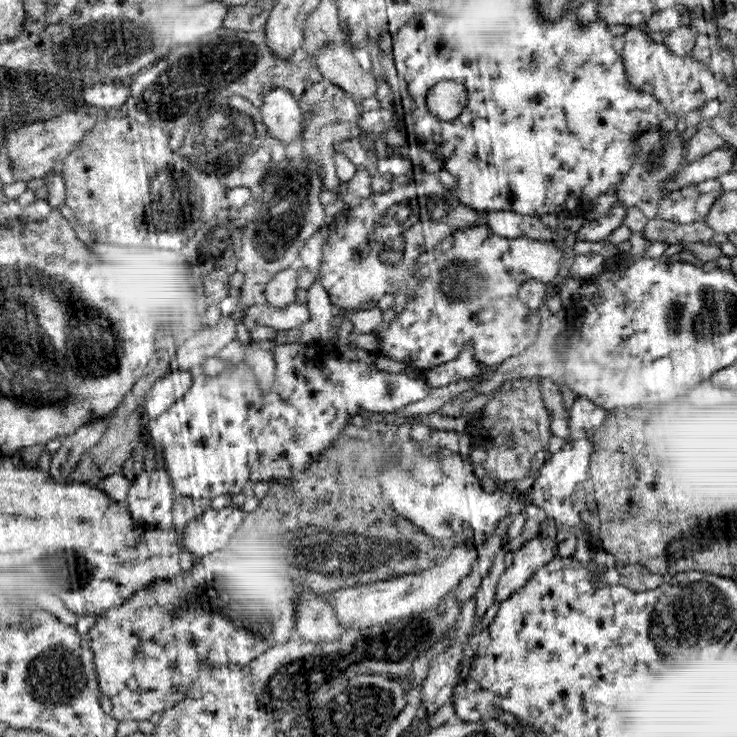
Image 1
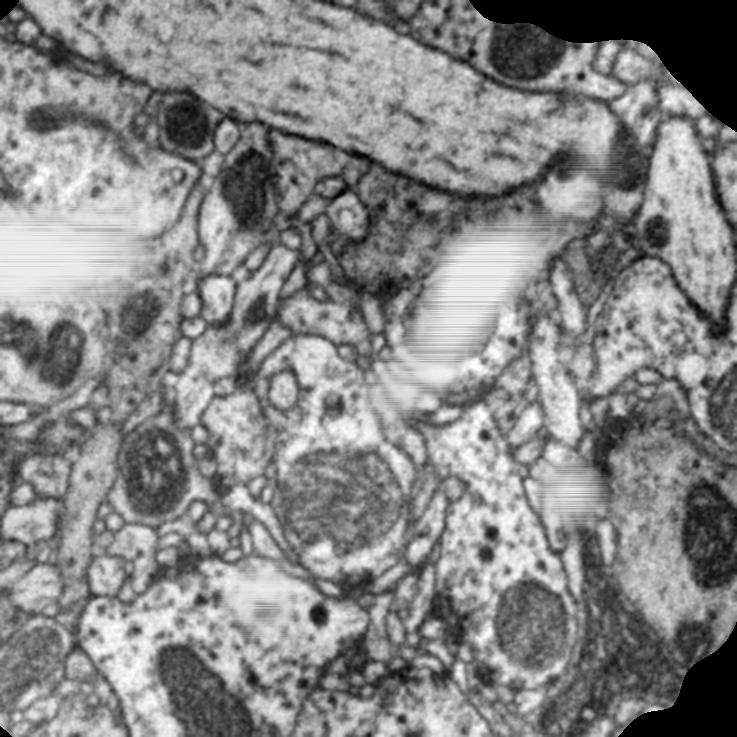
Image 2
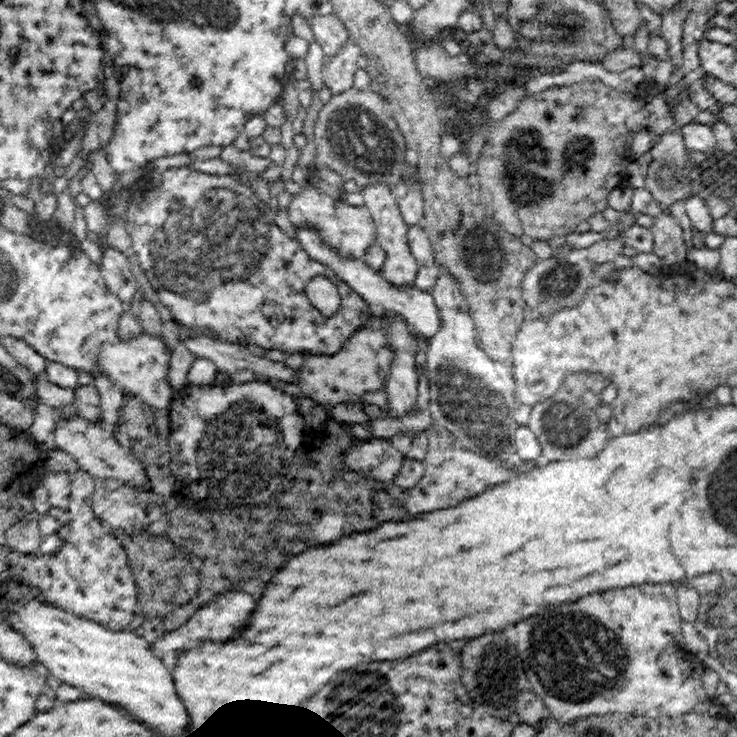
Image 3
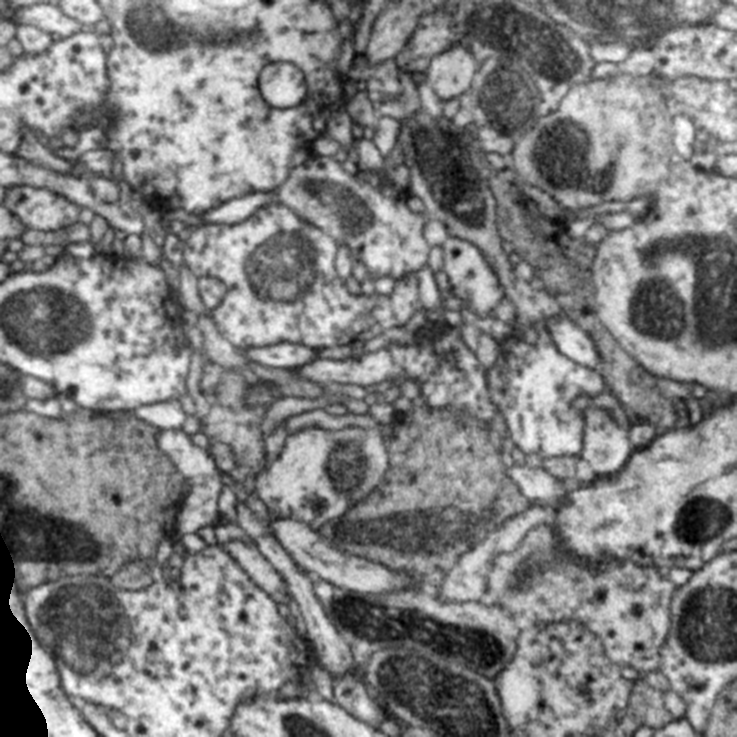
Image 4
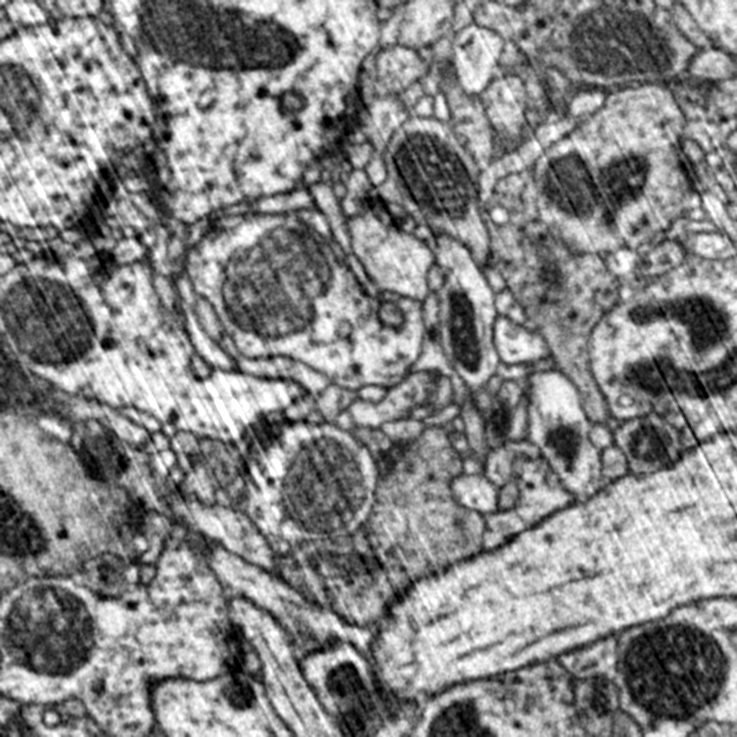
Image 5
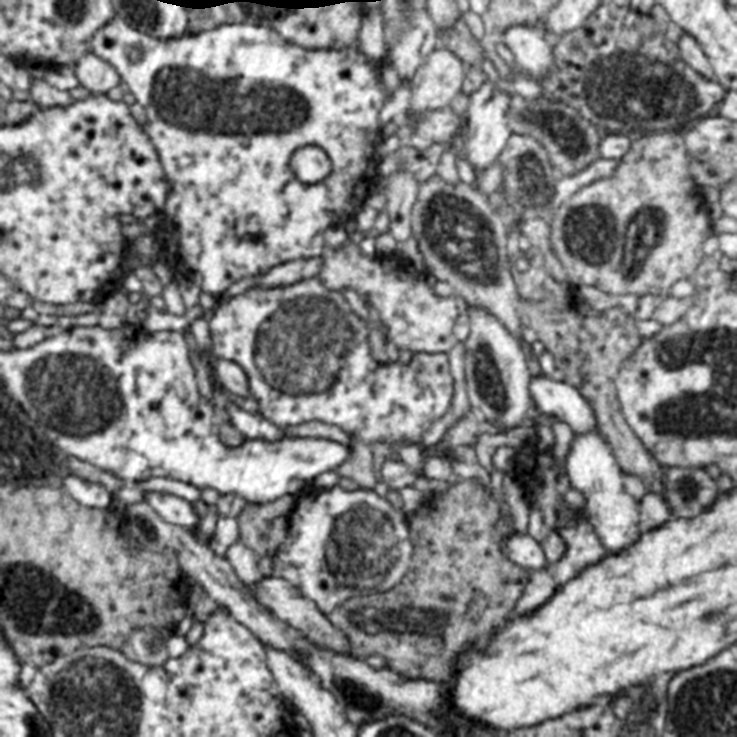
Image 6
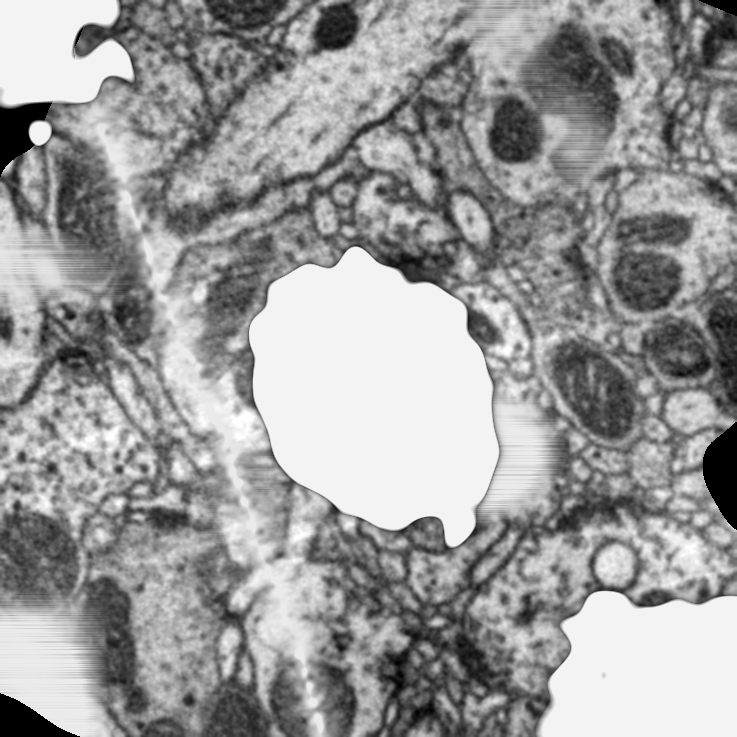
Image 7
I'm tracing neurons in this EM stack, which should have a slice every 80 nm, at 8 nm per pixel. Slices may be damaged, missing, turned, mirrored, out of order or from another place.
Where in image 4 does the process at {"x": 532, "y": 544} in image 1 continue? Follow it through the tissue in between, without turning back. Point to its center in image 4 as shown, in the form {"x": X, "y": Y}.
{"x": 255, "y": 566}

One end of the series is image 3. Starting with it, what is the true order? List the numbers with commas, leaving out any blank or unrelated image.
3, 2, 5, 6, 7, 4, 1

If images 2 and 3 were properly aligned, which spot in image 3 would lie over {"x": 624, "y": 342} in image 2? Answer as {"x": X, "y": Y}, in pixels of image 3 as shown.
{"x": 92, "y": 547}

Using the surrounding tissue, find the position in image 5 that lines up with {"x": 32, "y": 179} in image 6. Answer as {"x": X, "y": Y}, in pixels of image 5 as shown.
{"x": 13, "y": 102}

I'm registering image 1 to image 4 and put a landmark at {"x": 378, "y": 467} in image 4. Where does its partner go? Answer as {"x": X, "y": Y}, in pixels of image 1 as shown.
{"x": 382, "y": 490}

